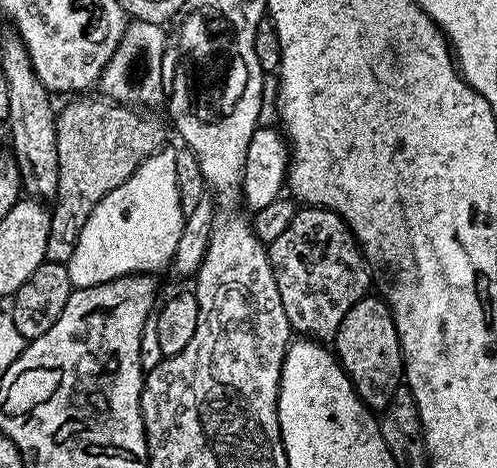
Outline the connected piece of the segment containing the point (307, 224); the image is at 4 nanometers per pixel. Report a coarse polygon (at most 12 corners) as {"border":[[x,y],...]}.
{"border":[[305,206],[266,250],[293,332],[335,340],[370,291],[344,218]]}

